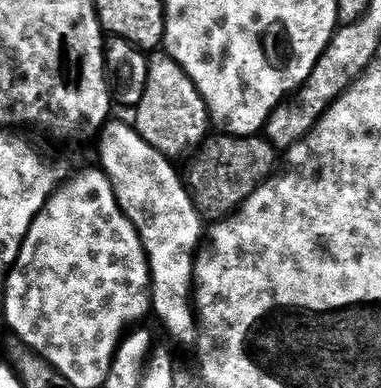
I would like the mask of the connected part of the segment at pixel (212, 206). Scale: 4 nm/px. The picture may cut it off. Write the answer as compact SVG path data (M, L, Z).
M232 134L218 137L206 139L201 151L194 157L191 171L185 174L187 189L191 191L195 207L211 224L230 218L277 170L277 151L266 137L234 138Z

